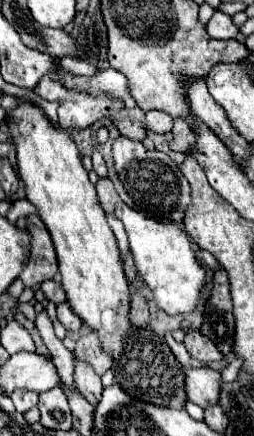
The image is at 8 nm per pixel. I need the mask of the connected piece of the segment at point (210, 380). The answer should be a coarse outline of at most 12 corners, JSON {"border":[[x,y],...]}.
{"border":[[187,368],[187,398],[201,408],[219,402],[221,372]]}

